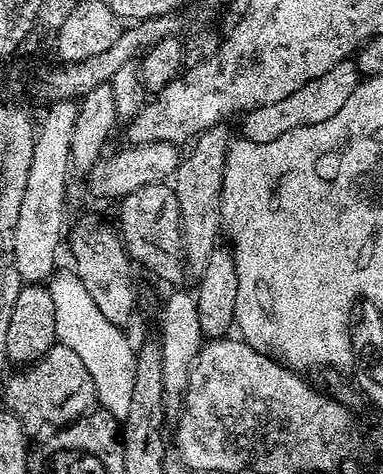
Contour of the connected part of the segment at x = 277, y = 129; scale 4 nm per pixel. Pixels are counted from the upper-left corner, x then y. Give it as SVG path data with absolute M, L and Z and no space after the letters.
M348 60L340 66L334 66L329 72L325 72L325 76L317 76L309 80L309 84L297 88L297 92L285 96L285 100L277 100L277 104L265 104L265 108L247 111L241 118L242 137L248 142L268 142L277 140L277 136L285 132L293 132L293 128L321 124L321 120L329 120L329 116L337 116L337 112L341 112L341 104L349 100L360 81L361 75L354 61Z

